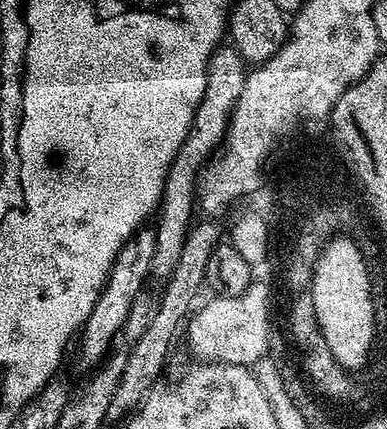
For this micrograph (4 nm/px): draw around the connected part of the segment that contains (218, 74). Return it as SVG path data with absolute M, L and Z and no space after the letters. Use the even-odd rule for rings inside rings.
M233 45L219 46L218 50L211 53L206 66L206 88L203 91L202 100L196 109L194 120L190 122L188 137L178 150L174 164L170 166L170 171L166 175L166 184L162 190L162 202L156 215L158 223L156 222L154 227L156 249L150 265L150 270L155 276L170 275L176 261L180 261L180 249L184 249L186 235L195 218L193 215L196 215L198 175L214 158L225 140L226 130L230 124L230 114L234 112L236 101L244 90L247 74L248 64Z

